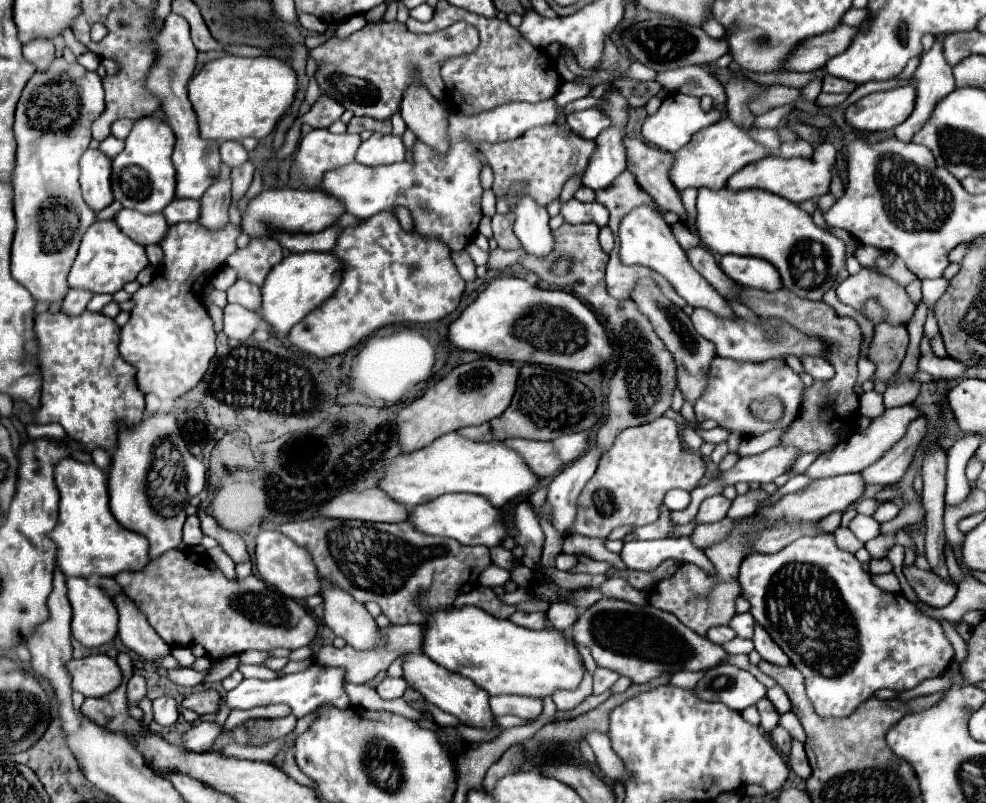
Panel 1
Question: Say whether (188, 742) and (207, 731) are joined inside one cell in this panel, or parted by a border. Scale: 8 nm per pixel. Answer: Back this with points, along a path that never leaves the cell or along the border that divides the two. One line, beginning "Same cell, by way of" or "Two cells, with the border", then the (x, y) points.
Same cell, by way of (197, 741)

